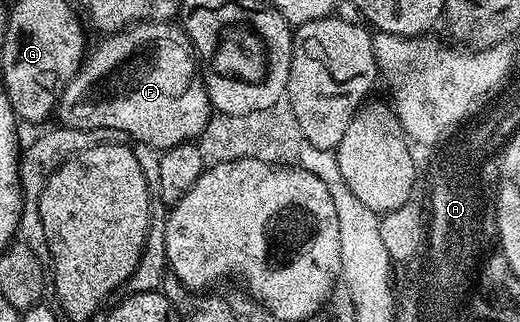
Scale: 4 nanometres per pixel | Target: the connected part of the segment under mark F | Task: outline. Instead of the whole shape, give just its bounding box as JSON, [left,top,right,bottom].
[57,22,213,150]

